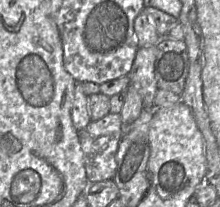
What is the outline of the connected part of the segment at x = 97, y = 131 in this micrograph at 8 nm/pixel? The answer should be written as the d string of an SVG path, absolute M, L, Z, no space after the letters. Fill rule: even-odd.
M109 112L78 131L87 179L90 183L113 179L116 173L116 153L122 137L119 113Z

